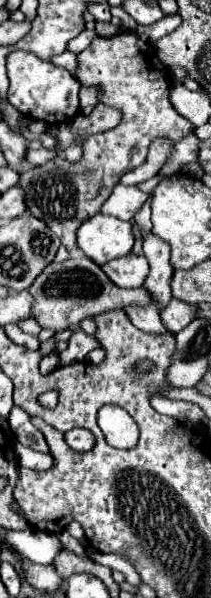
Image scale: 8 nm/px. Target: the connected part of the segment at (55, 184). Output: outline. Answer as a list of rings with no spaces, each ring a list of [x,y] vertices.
[[[120,31],[112,37],[96,35],[90,47],[78,55],[78,81],[82,85],[98,85],[100,101],[122,111],[120,123],[114,129],[88,137],[84,143],[84,157],[78,165],[70,165],[60,157],[52,163],[22,171],[18,181],[26,191],[28,211],[44,219],[68,251],[78,247],[76,229],[82,221],[100,213],[102,203],[110,197],[120,177],[144,163],[152,139],[168,137],[178,141],[184,133],[194,129],[168,101],[172,85],[168,67],[160,63],[154,47],[144,43],[136,33]]]

